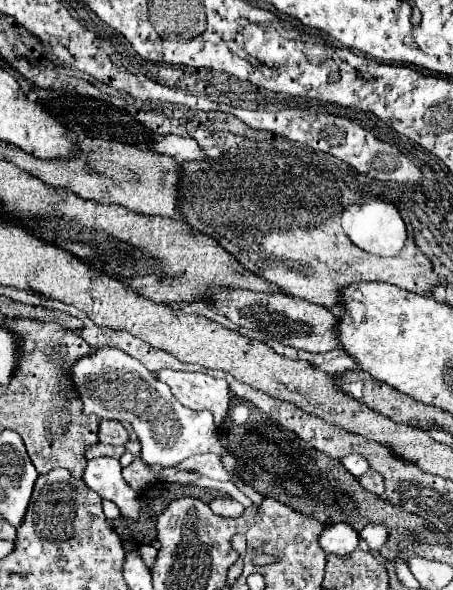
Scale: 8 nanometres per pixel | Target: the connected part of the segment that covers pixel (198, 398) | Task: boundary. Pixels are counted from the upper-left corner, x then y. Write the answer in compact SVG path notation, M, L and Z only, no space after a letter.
M161 369L157 379L167 383L177 397L177 401L189 409L207 409L215 417L215 425L221 425L227 417L231 405L229 383L225 379L215 379L205 373L185 373Z

